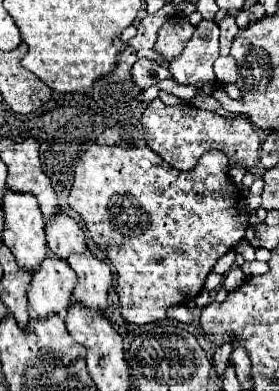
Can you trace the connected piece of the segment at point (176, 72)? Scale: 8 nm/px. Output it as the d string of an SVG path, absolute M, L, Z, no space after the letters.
M201 21L185 49L169 63L169 71L177 83L213 83L213 61L219 57L219 27L215 21Z

